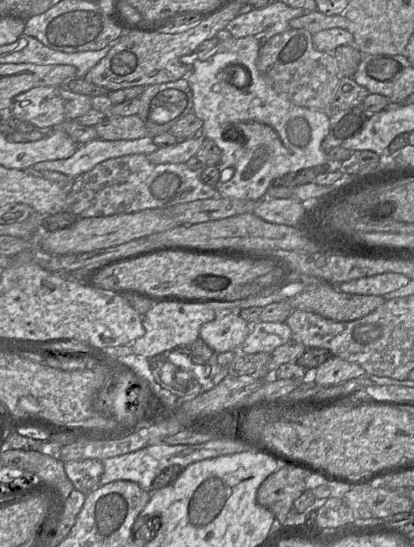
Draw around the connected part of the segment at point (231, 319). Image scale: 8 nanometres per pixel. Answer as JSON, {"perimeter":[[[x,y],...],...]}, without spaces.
{"perimeter":[[[217,309],[215,319],[202,325],[199,337],[216,353],[237,351],[251,327],[237,311],[221,312]]]}

